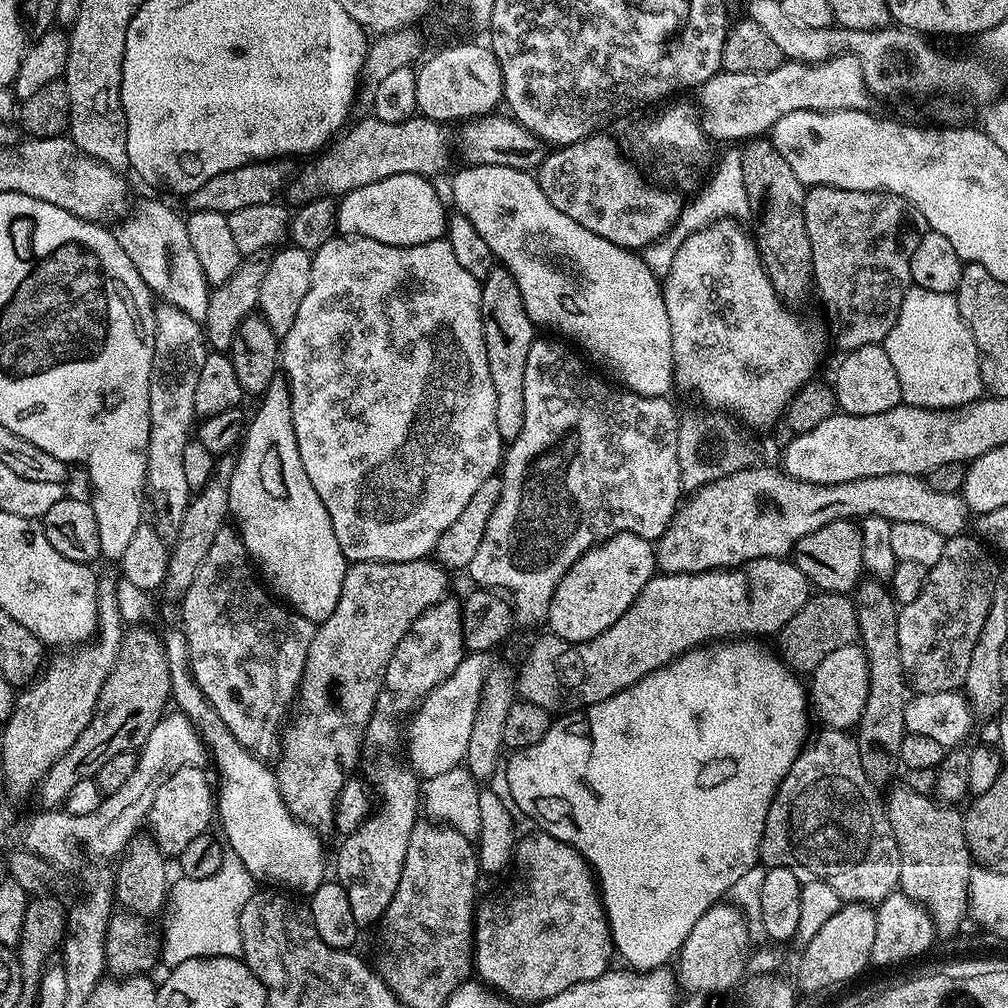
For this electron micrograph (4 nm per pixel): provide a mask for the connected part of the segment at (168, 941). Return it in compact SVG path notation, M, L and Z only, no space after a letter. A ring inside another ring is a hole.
M234 854L225 855L222 866L210 878L181 877L173 883L166 901L172 907L168 916L168 929L164 932L162 960L168 966L197 959L202 955L235 956L242 953L239 920L246 902L252 896L256 880Z

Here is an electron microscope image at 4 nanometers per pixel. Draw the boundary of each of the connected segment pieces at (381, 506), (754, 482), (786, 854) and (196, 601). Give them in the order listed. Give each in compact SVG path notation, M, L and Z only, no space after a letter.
M340 234L313 255L310 290L306 290L302 306L298 306L294 329L296 369L287 373L286 379L292 393L292 421L302 464L330 514L344 559L349 562L388 560L392 564L401 564L431 557L442 534L454 526L462 510L466 510L470 498L474 498L474 494L478 494L481 486L493 479L501 467L506 442L498 434L498 402L494 382L490 382L490 362L486 362L480 285L481 281L468 273L458 263L458 258L454 258L454 250L444 238L403 248L365 236Z
M753 466L744 468L741 472L735 472L730 476L703 484L700 488L695 489L691 493L692 500L685 499L683 503L677 507L675 516L668 523L668 528L664 535L660 537L655 545L656 549L656 566L661 573L666 572L713 572L716 568L739 568L741 564L757 560L758 558L766 558L767 556L787 557L789 553L795 549L799 540L804 538L806 534L812 534L814 530L818 530L822 526L826 526L835 520L855 521L857 518L866 516L881 516L893 522L922 522L924 526L930 526L932 530L938 530L938 534L942 534L946 538L961 535L965 531L964 528L968 524L968 516L970 517L970 509L967 502L964 501L963 495L955 492L943 492L942 490L934 490L934 486L930 486L927 479L919 476L911 476L910 474L890 474L889 476L871 476L870 478L858 478L850 482L838 482L837 484L811 484L810 482L802 482L795 480L792 476L785 474L783 471L775 472L772 468L759 468Z
M824 730L816 741L813 739L796 757L795 762L790 766L790 770L785 774L783 782L778 786L774 798L770 802L770 810L766 814L766 826L762 834L760 843L760 860L768 868L788 868L801 882L809 880L821 880L830 886L834 886L836 895L844 902L857 902L869 906L879 905L881 900L897 891L900 883L900 855L898 854L898 842L894 838L894 830L888 821L888 809L882 803L882 796L879 796L877 785L870 782L866 770L862 766L860 751L855 739L844 730Z
M225 526L218 530L218 535L210 545L202 566L198 566L198 574L194 574L194 582L190 582L190 590L186 590L179 608L181 607L180 616L184 619L182 631L189 644L192 676L202 694L241 746L260 758L269 758L268 756L275 757L279 753L282 729L289 719L288 707L297 703L300 680L304 676L310 642L316 628L313 621L269 595L262 584L260 589L259 583L261 581L254 575L253 565L246 546L240 540L239 531L235 527Z

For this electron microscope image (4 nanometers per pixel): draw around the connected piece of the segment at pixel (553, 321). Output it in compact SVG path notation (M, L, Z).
M497 164L467 167L452 180L455 209L459 215L474 222L478 234L486 238L486 246L490 246L493 257L514 274L514 282L518 282L518 290L522 290L522 302L533 325L541 329L553 328L561 332L556 333L561 337L569 336L564 338L577 349L585 348L609 372L607 375L627 391L637 392L640 396L668 396L668 387L671 389L674 384L672 339L670 318L666 314L666 302L657 273L651 272L635 251L620 248L586 230L586 226L578 226L574 218L566 218L566 214L546 198L539 179L531 171Z

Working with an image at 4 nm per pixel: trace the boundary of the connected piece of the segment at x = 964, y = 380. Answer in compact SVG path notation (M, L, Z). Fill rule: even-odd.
M909 288L902 298L902 306L896 315L896 321L890 326L882 341L883 355L890 358L894 374L898 374L900 399L905 404L914 404L919 408L956 408L981 399L985 395L984 383L980 377L980 354L976 343L964 321L954 318L954 304L947 295L933 294L925 288Z

